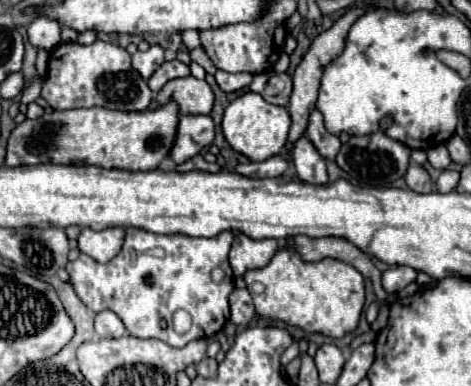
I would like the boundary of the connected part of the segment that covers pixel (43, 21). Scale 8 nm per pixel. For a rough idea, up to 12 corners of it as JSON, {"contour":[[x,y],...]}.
{"contour":[[39,16],[29,28],[29,42],[51,50],[61,42],[59,24]]}

